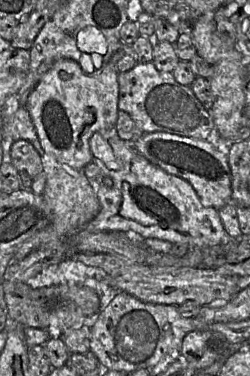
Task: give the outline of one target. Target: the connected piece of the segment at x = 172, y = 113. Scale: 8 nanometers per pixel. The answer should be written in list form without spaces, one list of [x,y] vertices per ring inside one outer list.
[[[153,61],[139,63],[129,71],[118,73],[118,108],[130,115],[144,133],[165,132],[182,137],[213,141],[215,135],[213,118],[195,96],[191,86],[176,81],[173,72],[158,70]]]

